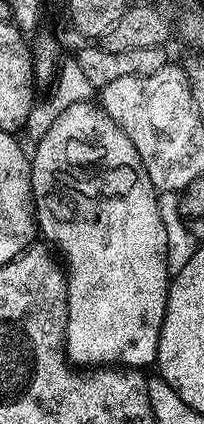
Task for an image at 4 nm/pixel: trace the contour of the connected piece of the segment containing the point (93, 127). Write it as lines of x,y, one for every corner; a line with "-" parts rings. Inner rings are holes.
87,100
62,110
62,114
58,114
54,126
50,126
46,135
39,137
35,144
36,153
33,151
30,159
32,161
32,201
36,207
36,227
39,235
49,245
57,244
60,247
59,255
66,265
68,326
65,332
65,343
69,359
74,362
78,360
82,364
92,364
88,366
127,366
137,370
147,369
147,364
155,365
170,283
168,247
166,246
166,226
162,226
158,193
152,187
150,178
146,174
146,166
142,166
142,158
138,158
138,150
134,150
134,142
130,142
130,138
126,138
126,134
117,126
114,118
110,118
110,114
106,114
106,110
100,107
99,103

